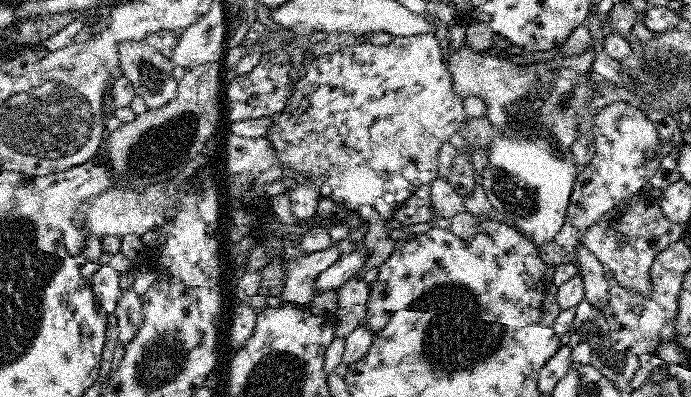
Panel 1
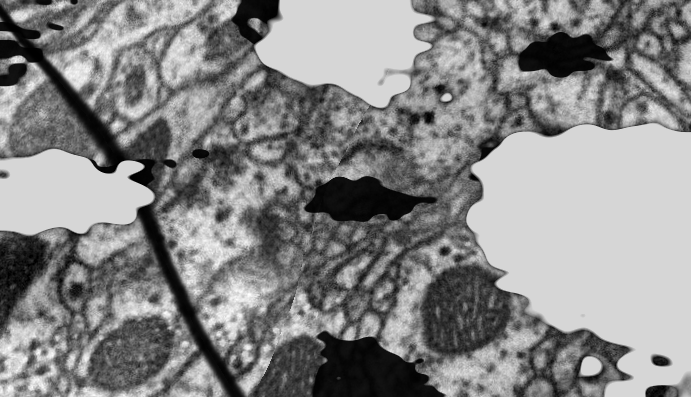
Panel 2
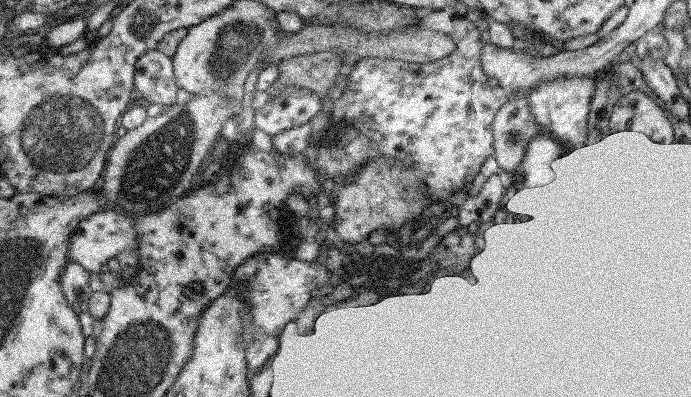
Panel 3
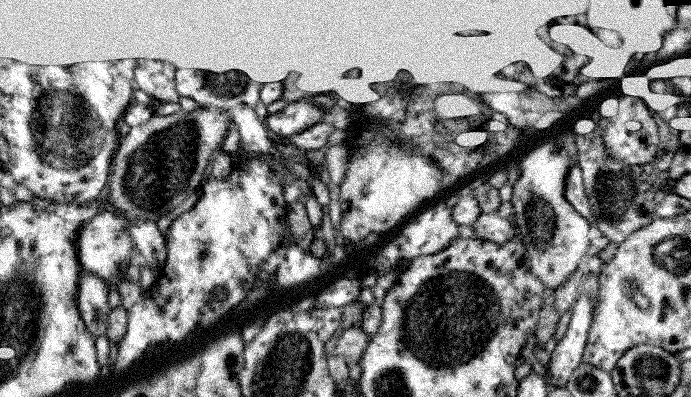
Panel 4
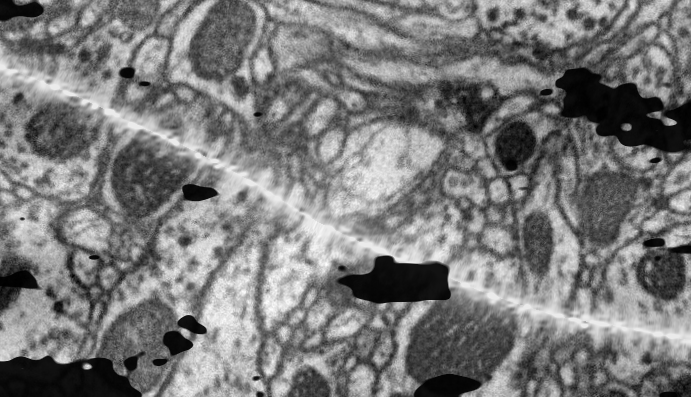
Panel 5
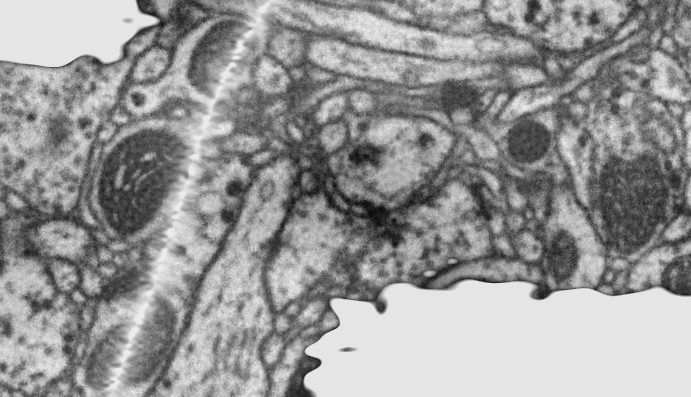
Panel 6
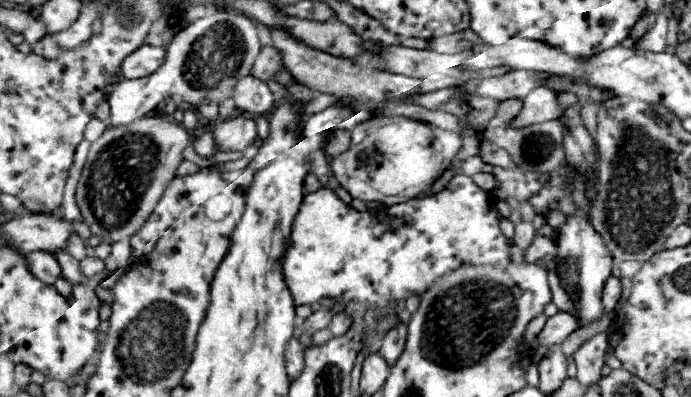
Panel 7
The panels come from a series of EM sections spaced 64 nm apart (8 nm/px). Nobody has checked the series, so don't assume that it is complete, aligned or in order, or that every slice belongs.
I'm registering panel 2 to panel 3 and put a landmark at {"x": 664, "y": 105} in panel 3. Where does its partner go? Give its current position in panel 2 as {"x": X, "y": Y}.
{"x": 672, "y": 107}

